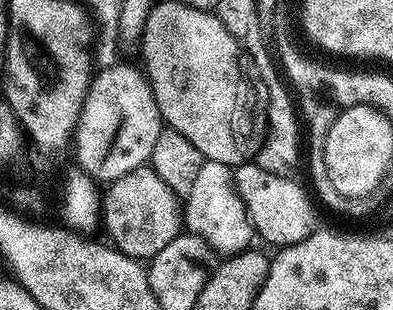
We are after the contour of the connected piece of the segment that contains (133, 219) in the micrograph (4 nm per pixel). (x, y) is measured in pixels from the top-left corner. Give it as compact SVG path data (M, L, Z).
M150 167L129 171L129 175L121 175L121 179L110 182L106 189L101 197L101 225L104 230L107 228L111 236L110 244L114 248L136 259L150 259L179 236L180 198L169 187L165 187L165 183L161 183L161 175L157 175Z

